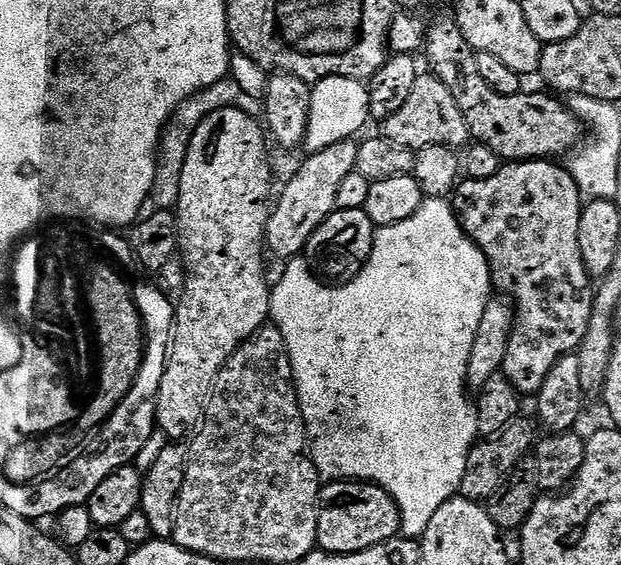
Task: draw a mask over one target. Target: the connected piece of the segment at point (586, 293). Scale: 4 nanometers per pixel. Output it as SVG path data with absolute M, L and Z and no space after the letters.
M532 160L529 162L508 161L500 165L497 172L488 178L469 178L464 177L458 183L457 189L453 194L453 205L459 215L459 221L463 223L463 230L474 242L485 252L487 263L491 265L491 285L500 295L513 300L515 308L515 323L513 332L509 336L509 352L505 356L505 364L501 373L517 388L520 395L534 396L538 394L541 384L545 384L545 376L549 376L553 364L561 360L561 356L576 353L585 340L585 332L589 328L589 316L593 312L593 300L595 299L596 287L593 285L592 274L588 272L585 266L585 260L582 259L581 244L579 243L579 225L581 224L581 212L585 205L585 199L580 194L577 184L573 180L570 169L566 165L558 166L555 160Z

